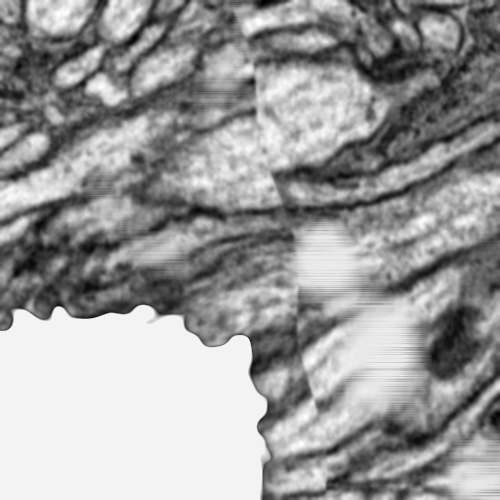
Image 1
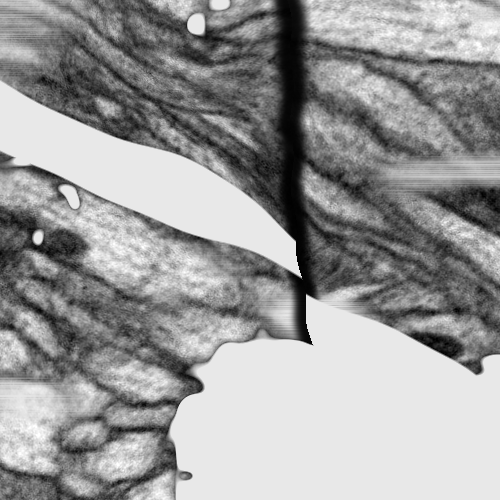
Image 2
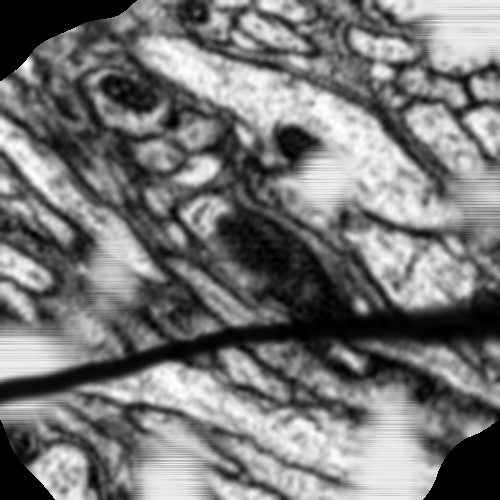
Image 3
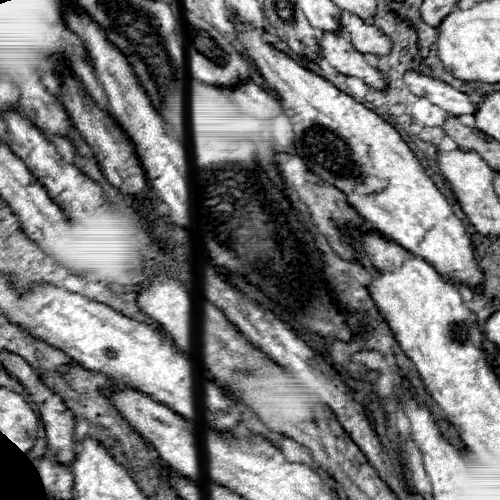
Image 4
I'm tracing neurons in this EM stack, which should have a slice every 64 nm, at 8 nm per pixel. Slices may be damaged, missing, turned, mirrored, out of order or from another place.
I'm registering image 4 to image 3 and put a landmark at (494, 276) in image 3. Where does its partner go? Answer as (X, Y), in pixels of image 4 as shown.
(474, 310)

